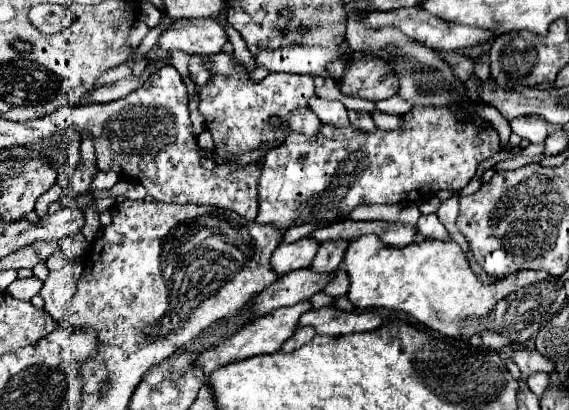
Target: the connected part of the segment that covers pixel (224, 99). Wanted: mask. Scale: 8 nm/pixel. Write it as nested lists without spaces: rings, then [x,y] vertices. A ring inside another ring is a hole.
[[[236,68],[232,74],[212,74],[212,78],[200,88],[200,112],[206,118],[206,130],[210,130],[216,154],[226,158],[230,154],[240,154],[246,150],[256,150],[272,140],[284,140],[290,132],[316,134],[322,122],[308,110],[308,96],[314,94],[312,78],[298,76],[278,76],[268,74],[260,82],[252,82],[244,68]],[[278,116],[284,120],[282,128],[270,124],[270,118]]]

